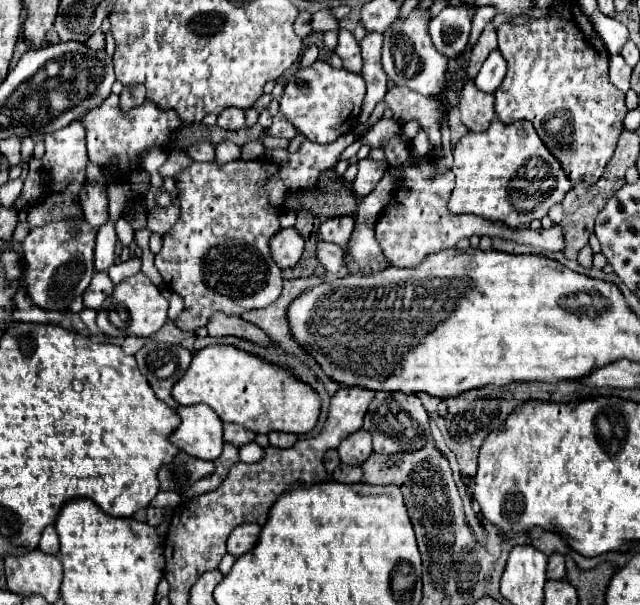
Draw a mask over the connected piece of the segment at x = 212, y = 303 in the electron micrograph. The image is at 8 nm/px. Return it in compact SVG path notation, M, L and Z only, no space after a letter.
M352 133L340 135L336 141L320 145L310 139L304 139L300 149L288 157L284 163L274 163L270 159L254 161L230 161L218 167L214 161L192 163L180 177L178 207L180 219L164 237L162 249L156 255L156 269L160 271L164 283L184 299L184 311L178 315L174 325L182 331L194 333L200 327L206 327L210 317L218 311L226 315L242 315L250 309L268 307L282 291L282 269L274 263L270 255L268 241L280 231L278 217L282 215L284 197L290 191L314 189L318 187L318 177L326 169L334 169L340 161L342 151L352 145L356 137Z

